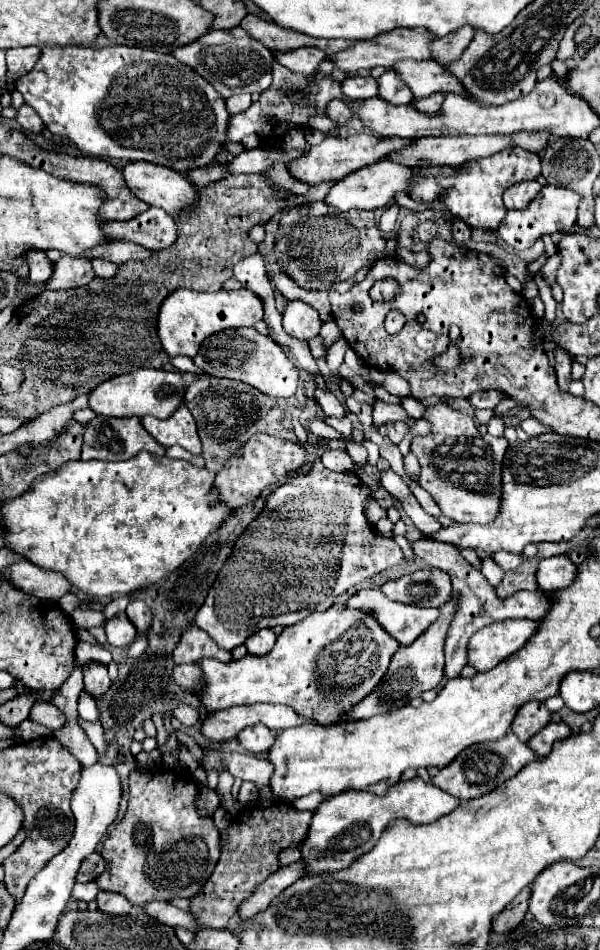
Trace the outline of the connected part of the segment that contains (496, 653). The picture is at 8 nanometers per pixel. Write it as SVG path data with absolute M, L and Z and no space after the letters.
M527 618L489 624L469 642L469 664L475 666L477 672L487 672L525 646L537 630L539 622Z

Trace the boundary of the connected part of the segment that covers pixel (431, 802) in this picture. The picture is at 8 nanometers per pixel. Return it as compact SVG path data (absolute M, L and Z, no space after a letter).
M421 778L395 784L395 788L389 788L385 796L363 790L345 790L337 796L329 796L313 812L309 834L299 846L301 858L305 862L305 874L325 874L349 868L353 860L357 860L377 844L383 828L391 820L405 818L411 824L429 824L453 812L457 806L459 800L455 796L441 792L433 784L425 784Z

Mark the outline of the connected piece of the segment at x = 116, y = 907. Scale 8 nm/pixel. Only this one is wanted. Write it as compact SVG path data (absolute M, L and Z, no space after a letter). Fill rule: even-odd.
M99 892L97 894L97 908L111 916L129 916L133 912L133 904L115 892Z

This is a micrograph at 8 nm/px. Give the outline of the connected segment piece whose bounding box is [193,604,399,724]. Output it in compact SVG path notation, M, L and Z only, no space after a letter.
M333 604L325 612L313 612L305 620L283 628L275 648L265 656L247 654L231 662L201 658L197 666L203 676L199 690L193 694L209 712L237 704L269 702L287 704L301 718L333 724L373 692L397 650L397 640L391 640L373 616L345 612L345 604Z

